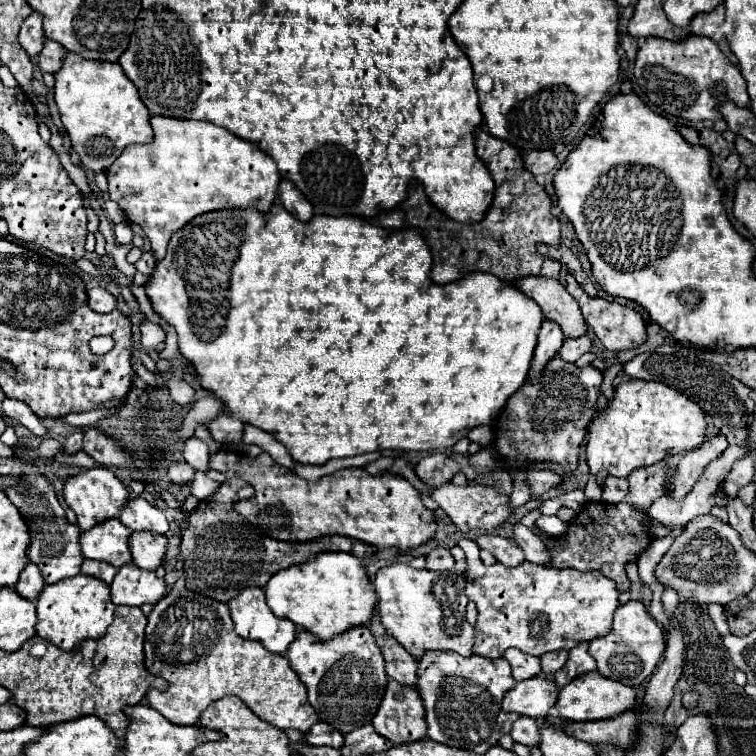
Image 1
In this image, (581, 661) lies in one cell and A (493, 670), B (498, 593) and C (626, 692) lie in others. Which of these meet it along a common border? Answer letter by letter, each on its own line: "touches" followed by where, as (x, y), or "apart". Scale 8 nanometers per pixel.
A: apart
B: touches (578, 645)
C: touches (577, 677)

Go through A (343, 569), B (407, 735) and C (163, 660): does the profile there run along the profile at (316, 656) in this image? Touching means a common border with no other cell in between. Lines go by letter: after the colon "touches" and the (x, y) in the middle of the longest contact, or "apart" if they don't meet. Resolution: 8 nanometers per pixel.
A: touches (332, 637)
B: touches (380, 703)
C: touches (303, 685)

